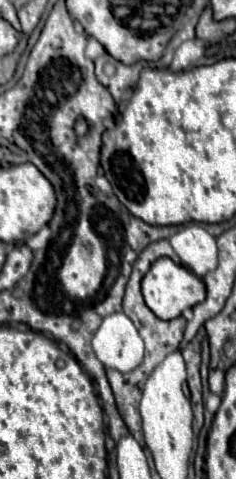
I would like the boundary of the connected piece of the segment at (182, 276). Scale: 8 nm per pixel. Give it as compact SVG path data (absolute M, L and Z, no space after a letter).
M161 257L151 265L151 269L147 271L147 275L145 275L143 283L141 283L141 289L143 289L143 297L145 297L147 307L159 319L165 319L165 321L179 317L187 307L195 307L207 295L207 289L203 287L203 279L197 277L187 267L173 263L169 257Z

